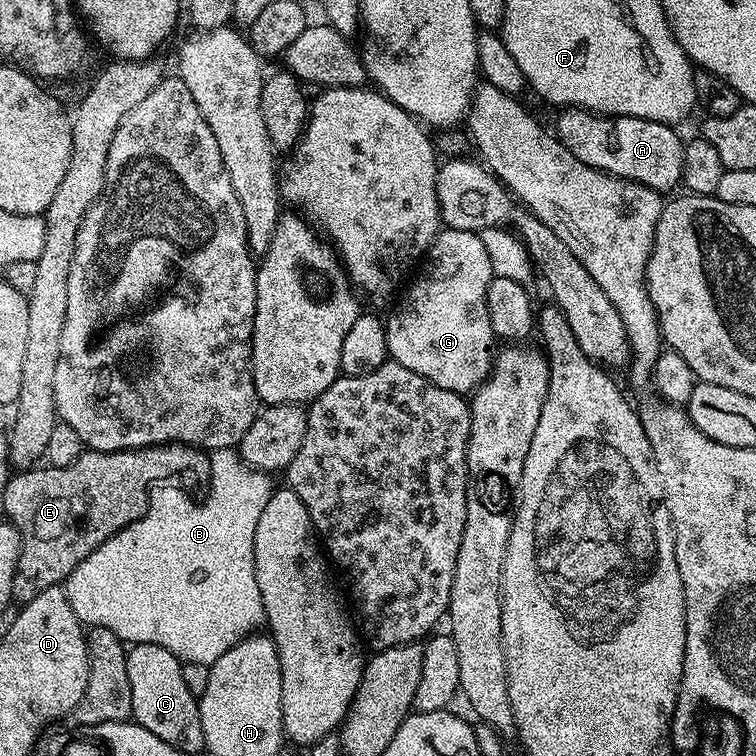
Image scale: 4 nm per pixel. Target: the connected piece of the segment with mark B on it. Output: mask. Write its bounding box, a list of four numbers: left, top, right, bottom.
[78,448,274,666]

